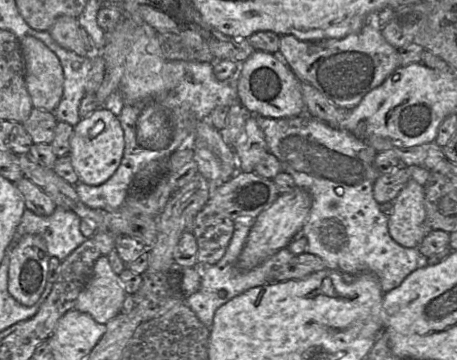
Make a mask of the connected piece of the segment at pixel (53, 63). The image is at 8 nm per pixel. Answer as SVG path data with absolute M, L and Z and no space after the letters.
M26 35L20 39L24 58L24 78L33 107L53 113L58 106L64 86L64 73L57 55L39 39Z

